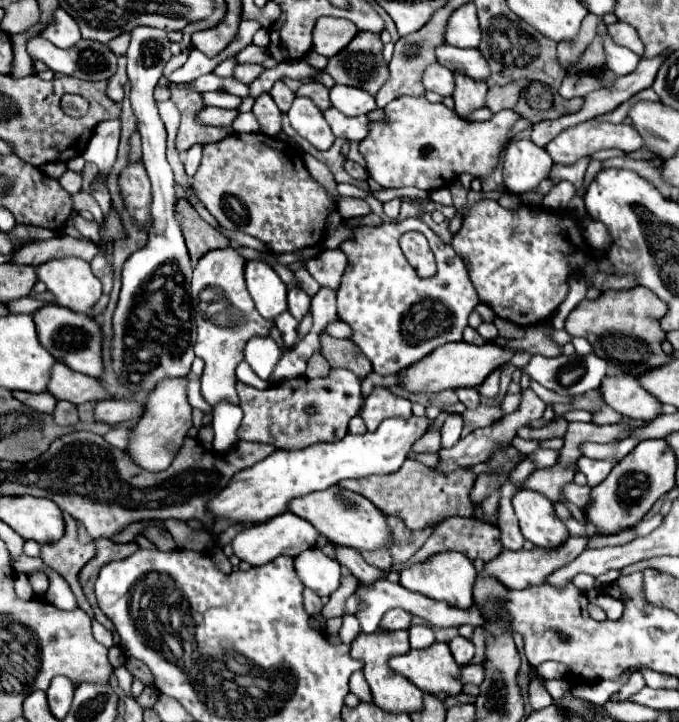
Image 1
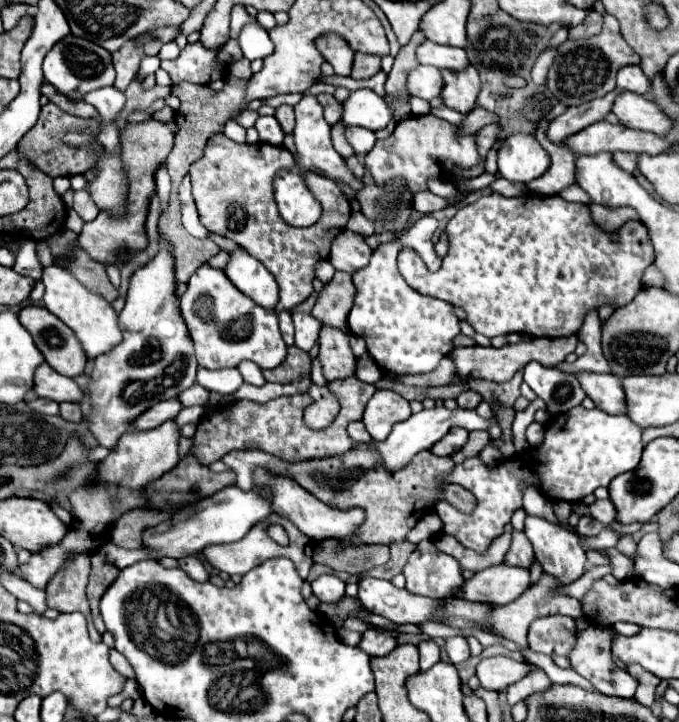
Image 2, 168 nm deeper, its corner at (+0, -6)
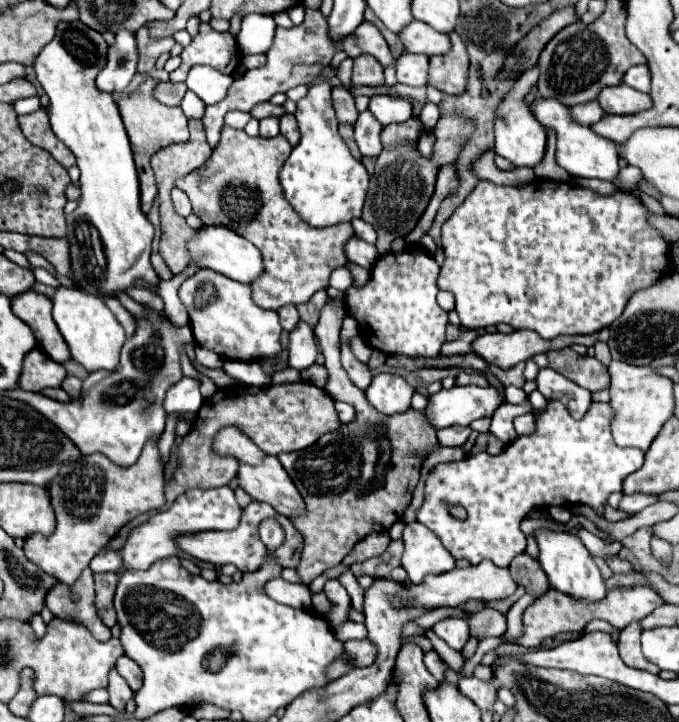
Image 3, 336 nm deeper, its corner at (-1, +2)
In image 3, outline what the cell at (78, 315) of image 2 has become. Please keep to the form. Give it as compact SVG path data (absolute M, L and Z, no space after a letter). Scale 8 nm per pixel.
M56 287L52 295L54 303L54 321L64 337L64 341L70 347L70 355L74 361L84 365L88 371L96 369L116 369L118 355L124 345L126 333L124 327L118 323L118 319L112 315L112 311L104 305L104 301L96 295L80 293L78 289L70 287Z

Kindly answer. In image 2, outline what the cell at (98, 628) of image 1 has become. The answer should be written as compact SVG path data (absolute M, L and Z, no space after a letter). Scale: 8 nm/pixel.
M111 649L111 665L113 665L125 679L135 679L135 671L131 671L131 665L127 663L127 659L125 659L119 651L115 651L115 649Z

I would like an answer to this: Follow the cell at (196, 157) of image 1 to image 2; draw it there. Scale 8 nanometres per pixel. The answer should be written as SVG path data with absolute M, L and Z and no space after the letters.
M185 177L183 183L179 185L179 203L181 203L181 221L183 221L183 227L193 237L201 237L201 239L209 237L209 231L199 223L197 209L195 209L193 197L191 197L191 181L189 181L189 177Z

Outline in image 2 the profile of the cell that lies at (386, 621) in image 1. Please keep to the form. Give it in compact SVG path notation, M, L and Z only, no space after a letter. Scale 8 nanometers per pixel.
M369 629L363 633L361 643L357 647L361 651L367 651L367 655L371 655L371 657L385 657L391 653L393 647L397 647L397 641L395 641L395 637L387 635L385 631Z

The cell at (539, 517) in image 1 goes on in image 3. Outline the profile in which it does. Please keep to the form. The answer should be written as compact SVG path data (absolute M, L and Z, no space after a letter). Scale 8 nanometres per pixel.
M538 529L534 533L534 537L536 537L536 543L540 547L538 561L540 561L542 569L546 571L550 585L554 589L568 593L572 597L588 599L588 601L600 601L606 595L604 579L602 579L596 563L592 561L592 555L588 553L588 549L584 547L584 543L580 541L578 535L572 535L572 533L566 533L566 531Z

